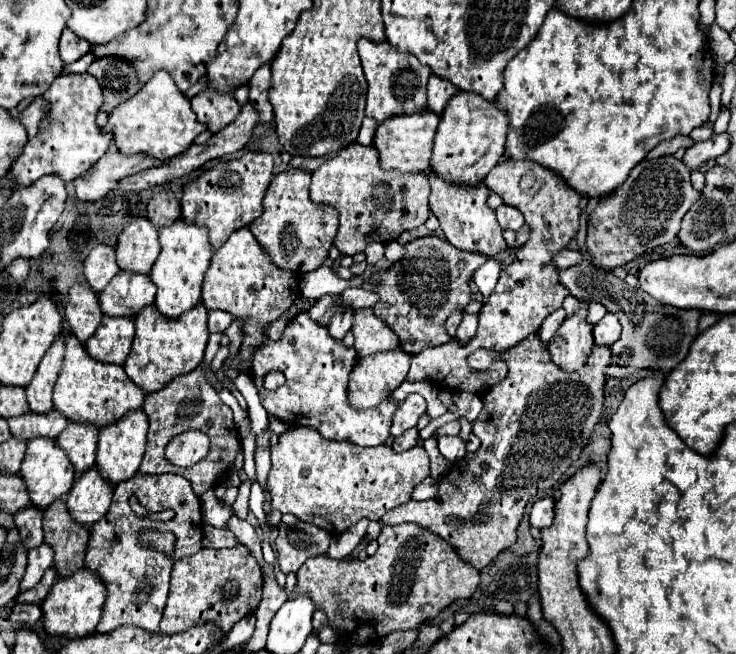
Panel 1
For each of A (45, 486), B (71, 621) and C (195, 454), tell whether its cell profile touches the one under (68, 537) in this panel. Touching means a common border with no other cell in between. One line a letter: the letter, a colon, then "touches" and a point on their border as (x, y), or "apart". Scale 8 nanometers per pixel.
A: touches (53, 501)
B: touches (72, 574)
C: apart

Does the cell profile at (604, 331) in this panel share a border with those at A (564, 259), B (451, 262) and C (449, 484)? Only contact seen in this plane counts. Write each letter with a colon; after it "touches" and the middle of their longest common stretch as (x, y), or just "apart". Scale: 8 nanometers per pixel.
A: apart
B: apart
C: touches (602, 344)

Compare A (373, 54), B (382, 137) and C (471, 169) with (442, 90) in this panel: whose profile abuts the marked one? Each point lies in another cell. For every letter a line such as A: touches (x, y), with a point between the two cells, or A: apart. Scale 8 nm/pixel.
A: touches (426, 90)
B: touches (433, 111)
C: touches (448, 100)

